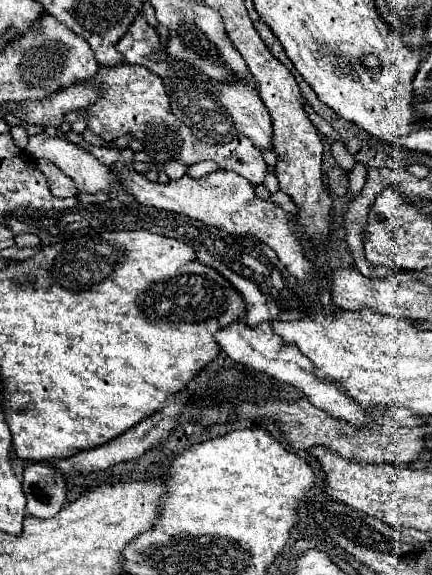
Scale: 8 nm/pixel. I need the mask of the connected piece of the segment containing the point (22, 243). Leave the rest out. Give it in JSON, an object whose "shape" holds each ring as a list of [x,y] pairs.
{"shape":[[[20,233],[16,235],[16,247],[18,249],[26,249],[26,247],[36,247],[40,245],[40,239],[36,235],[30,235],[30,233]]]}

